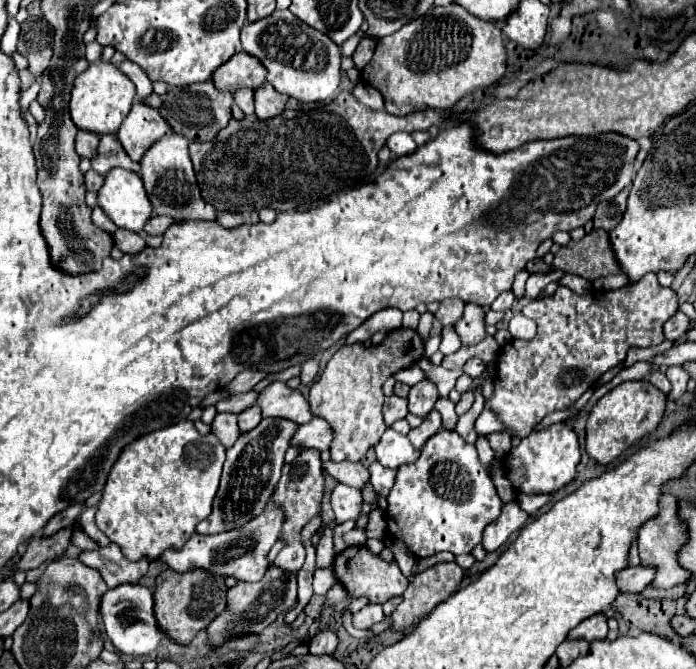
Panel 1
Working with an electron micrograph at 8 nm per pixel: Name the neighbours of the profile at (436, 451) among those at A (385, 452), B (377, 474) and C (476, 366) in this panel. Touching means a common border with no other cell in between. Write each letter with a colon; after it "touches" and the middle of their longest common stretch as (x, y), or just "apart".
A: touches (411, 463)
B: touches (394, 482)
C: apart

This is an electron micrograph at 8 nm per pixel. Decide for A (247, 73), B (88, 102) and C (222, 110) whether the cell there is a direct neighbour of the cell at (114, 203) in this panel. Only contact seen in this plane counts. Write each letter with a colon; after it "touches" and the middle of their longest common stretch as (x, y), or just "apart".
A: apart
B: apart
C: apart

